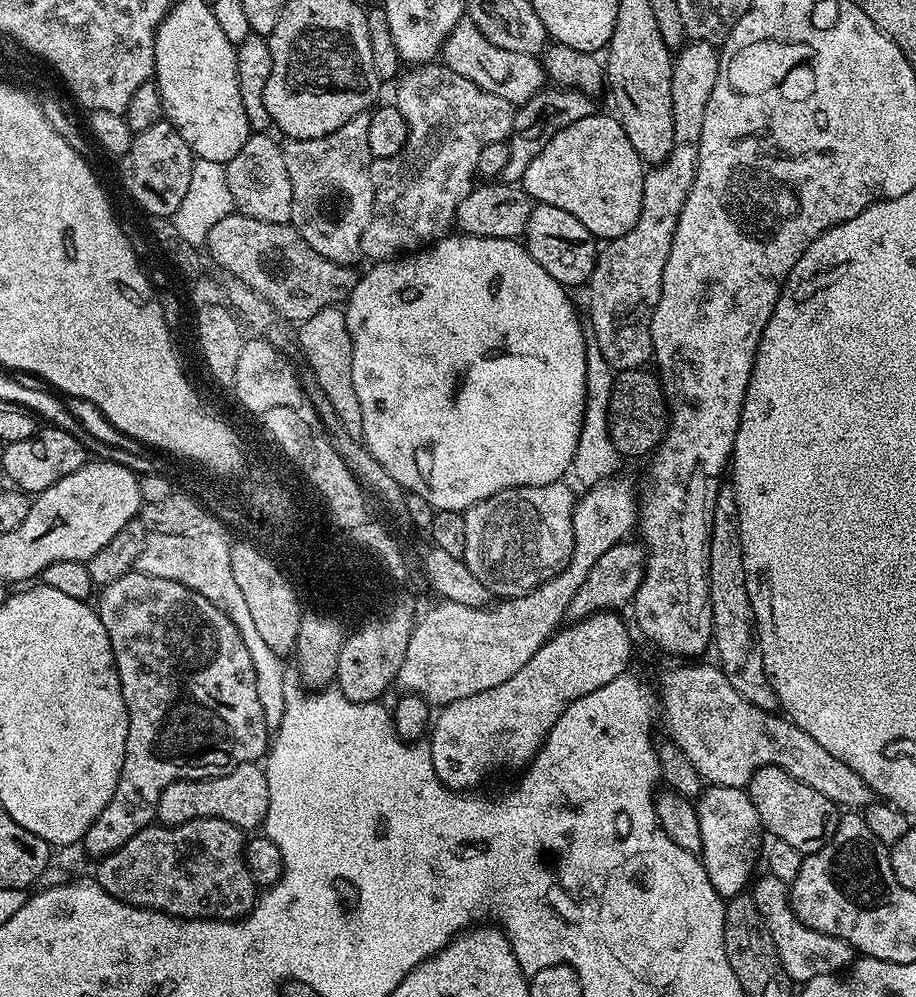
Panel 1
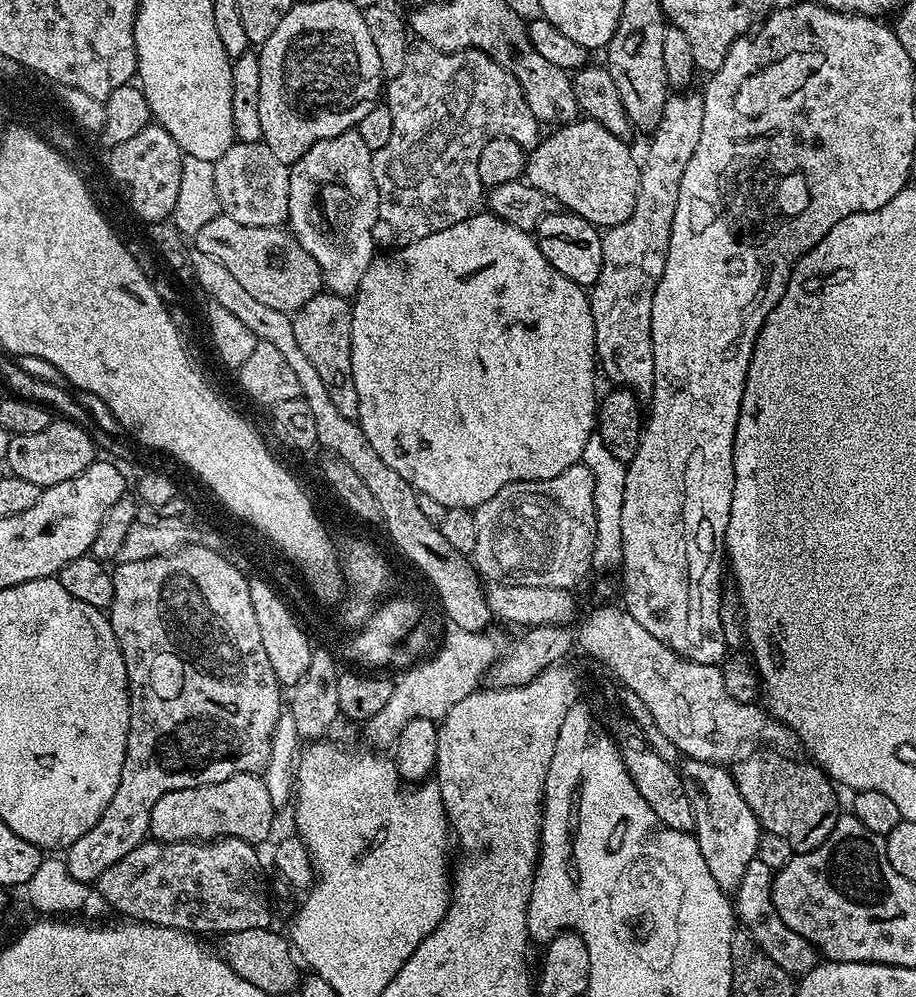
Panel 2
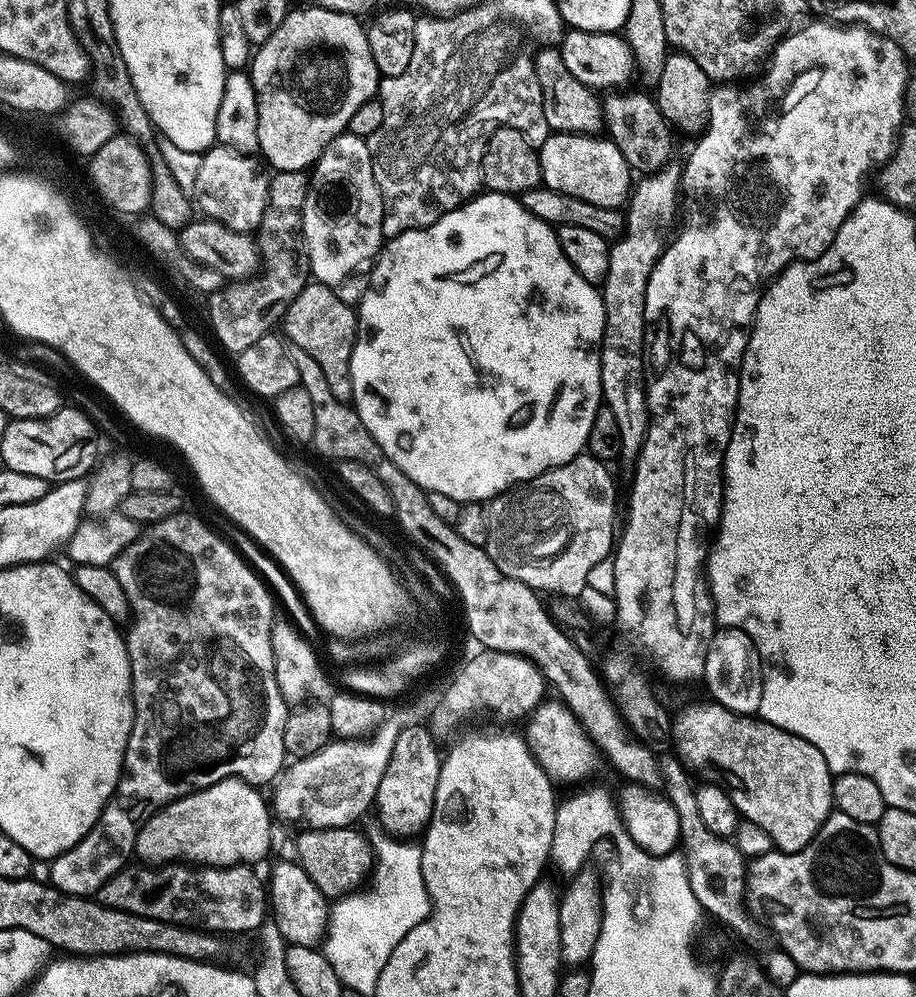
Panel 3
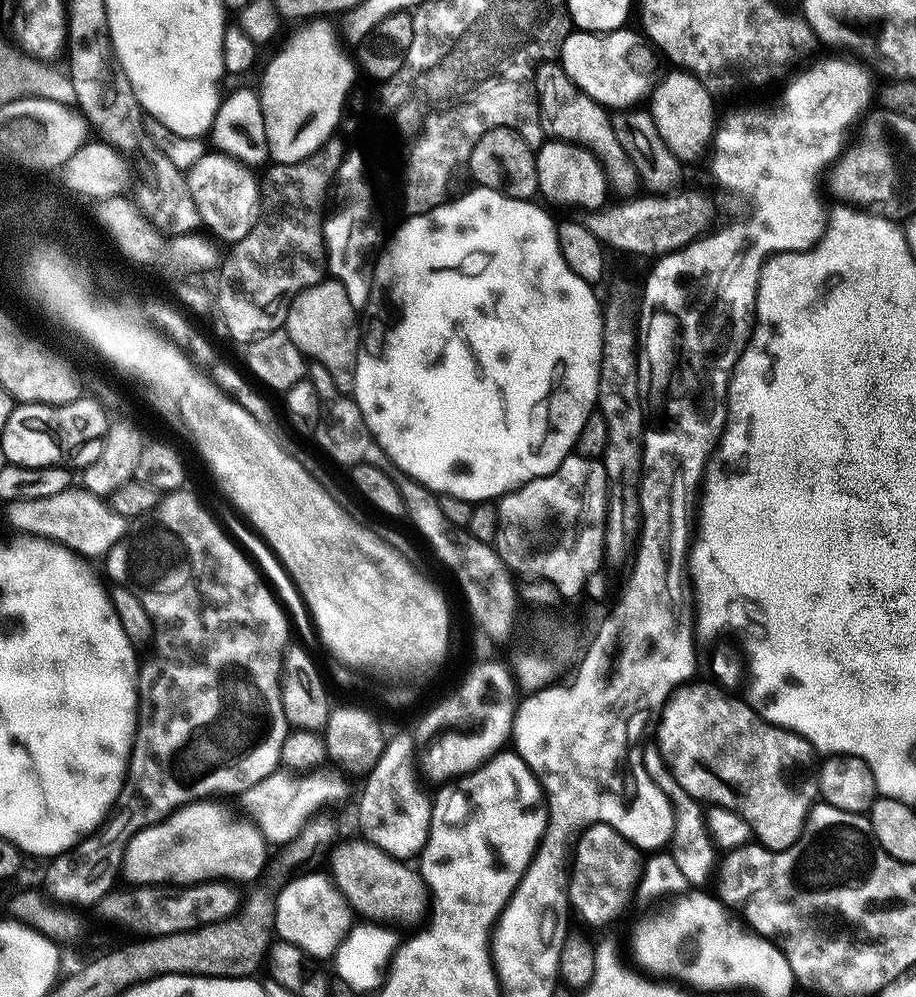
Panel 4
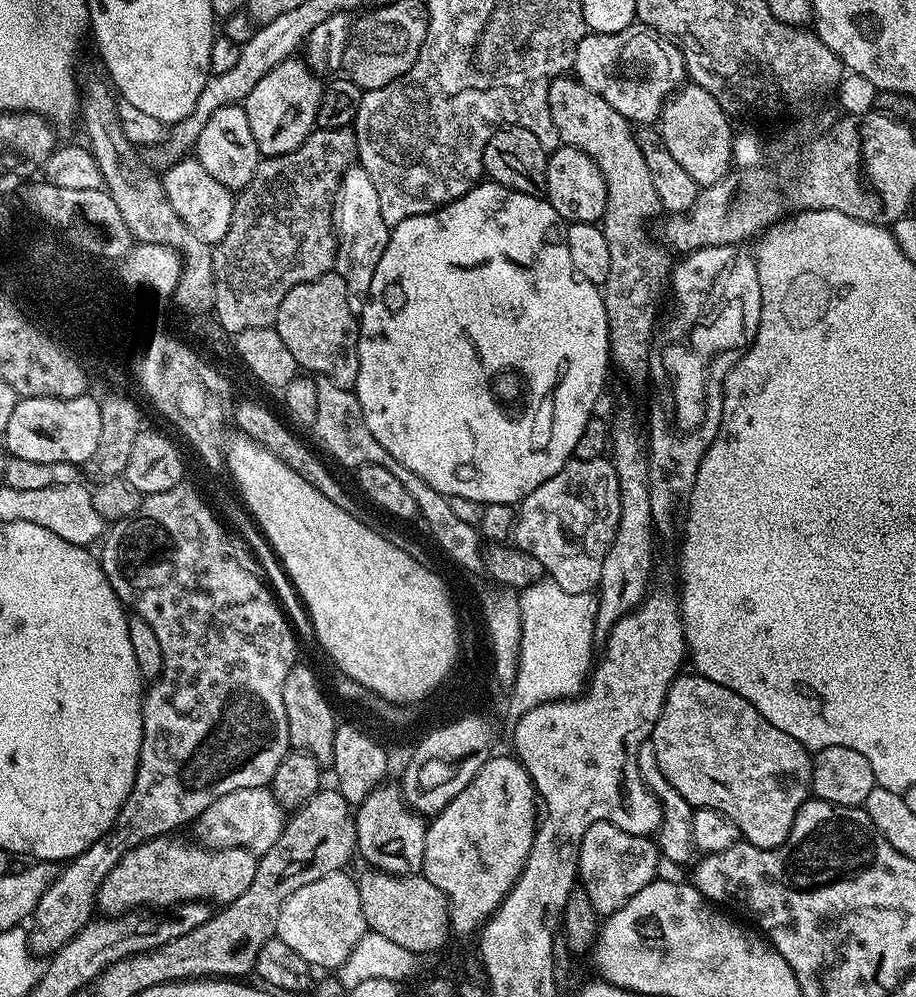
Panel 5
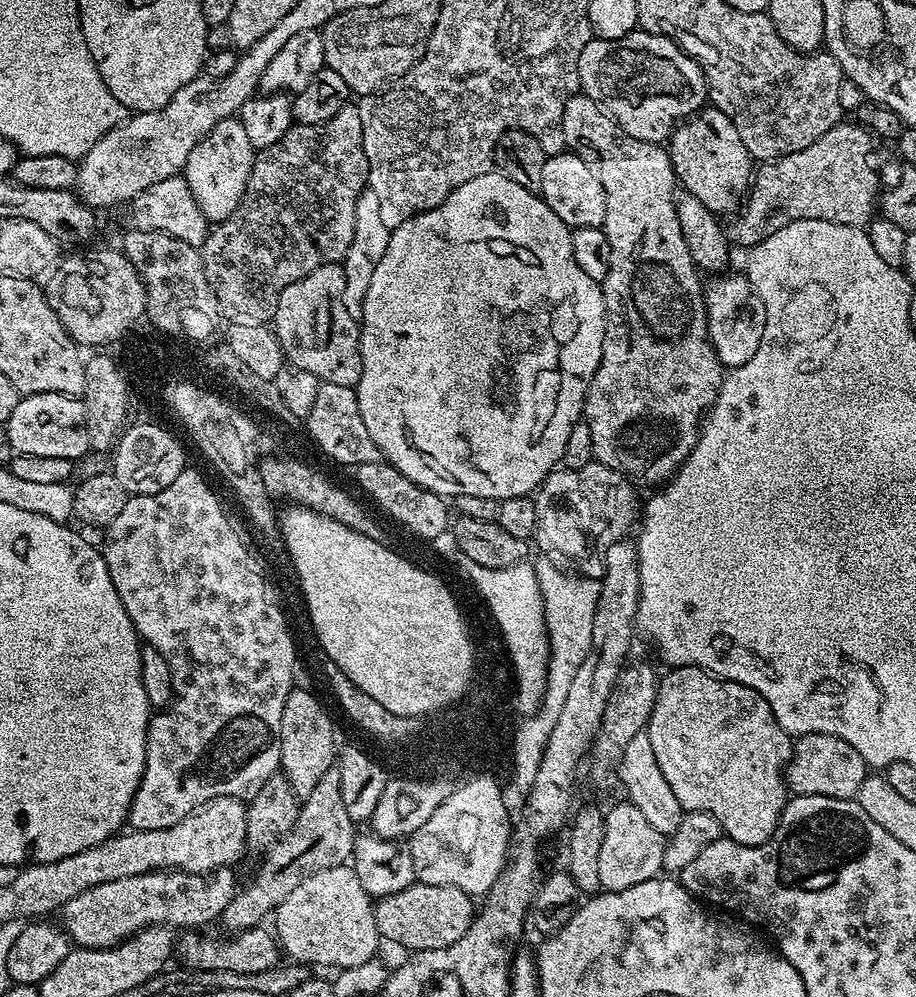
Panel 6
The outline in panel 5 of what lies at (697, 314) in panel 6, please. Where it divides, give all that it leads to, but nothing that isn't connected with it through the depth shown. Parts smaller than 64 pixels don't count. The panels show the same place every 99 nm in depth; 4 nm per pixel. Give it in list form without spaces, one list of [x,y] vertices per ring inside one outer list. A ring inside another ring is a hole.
[[[568,74],[556,77],[548,87],[548,101],[550,118],[554,118],[554,126],[560,135],[561,145],[582,150],[582,154],[586,154],[596,163],[606,182],[606,210],[602,227],[606,234],[606,242],[610,242],[610,278],[606,278],[606,282],[602,285],[602,295],[608,311],[610,360],[615,367],[617,364],[624,371],[626,379],[640,380],[643,376],[645,379],[649,375],[650,341],[653,339],[654,325],[657,323],[656,307],[659,306],[664,292],[666,296],[670,273],[674,267],[669,249],[660,242],[651,244],[647,234],[640,229],[640,224],[654,219],[656,215],[659,217],[662,212],[658,190],[650,174],[650,166],[646,162],[644,151],[640,149],[640,141],[633,125],[622,114],[618,114],[618,110],[614,110],[614,106],[606,102],[606,98],[594,94],[594,90],[587,88],[581,80]]]

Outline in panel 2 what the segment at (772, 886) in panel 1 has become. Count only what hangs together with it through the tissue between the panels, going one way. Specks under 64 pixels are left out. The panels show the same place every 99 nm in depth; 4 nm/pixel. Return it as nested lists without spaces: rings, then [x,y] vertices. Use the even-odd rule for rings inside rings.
[[[757,859],[749,862],[740,884],[734,889],[736,919],[752,937],[757,948],[768,955],[770,962],[778,962],[782,970],[786,970],[793,977],[803,978],[810,969],[816,967],[818,953],[810,942],[802,938],[802,934],[794,934],[794,930],[790,930],[790,926],[786,926],[786,922],[778,918],[778,910],[774,910],[772,901],[773,875],[774,870],[766,866],[766,862]]]

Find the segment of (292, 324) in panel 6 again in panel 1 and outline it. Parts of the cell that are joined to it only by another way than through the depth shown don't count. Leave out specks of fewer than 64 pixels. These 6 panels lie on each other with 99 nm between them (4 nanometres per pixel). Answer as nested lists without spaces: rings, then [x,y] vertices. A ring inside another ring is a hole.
[[[340,306],[318,310],[299,325],[300,352],[312,371],[315,387],[326,394],[332,407],[335,423],[343,428],[346,434],[360,438],[362,430],[362,405],[358,403],[358,393],[354,391],[354,346],[350,330],[346,326],[345,309]]]

